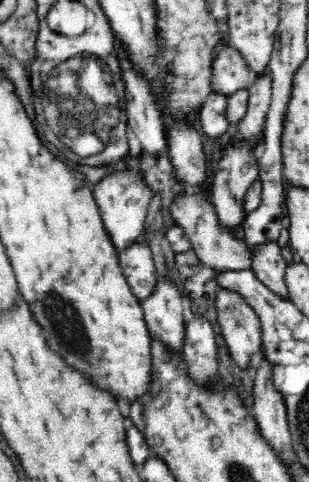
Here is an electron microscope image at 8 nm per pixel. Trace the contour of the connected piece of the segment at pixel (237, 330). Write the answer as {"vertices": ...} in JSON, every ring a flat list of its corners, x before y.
{"vertices":[[219,287,215,306,217,320,228,346,228,352,240,368,247,368,251,355,262,351,261,323,251,305,242,294]]}

